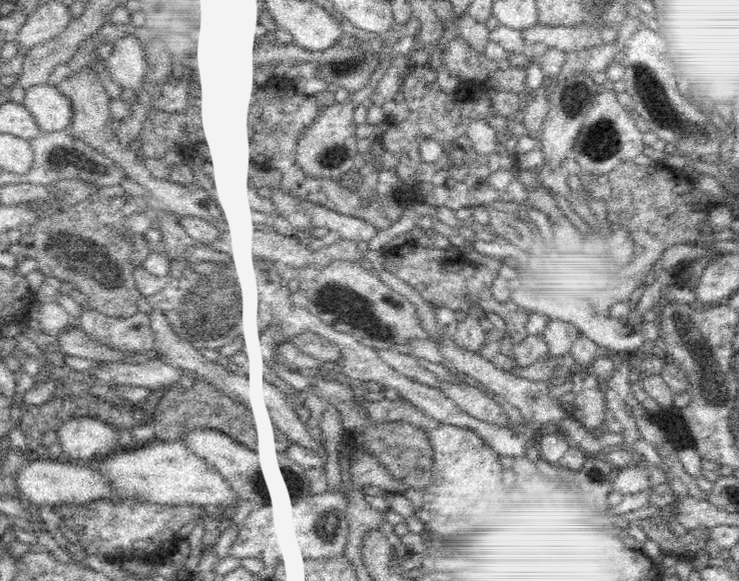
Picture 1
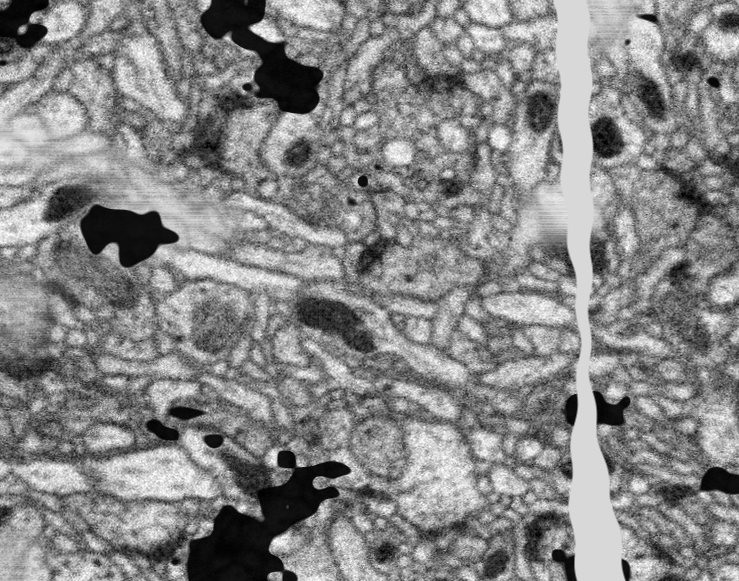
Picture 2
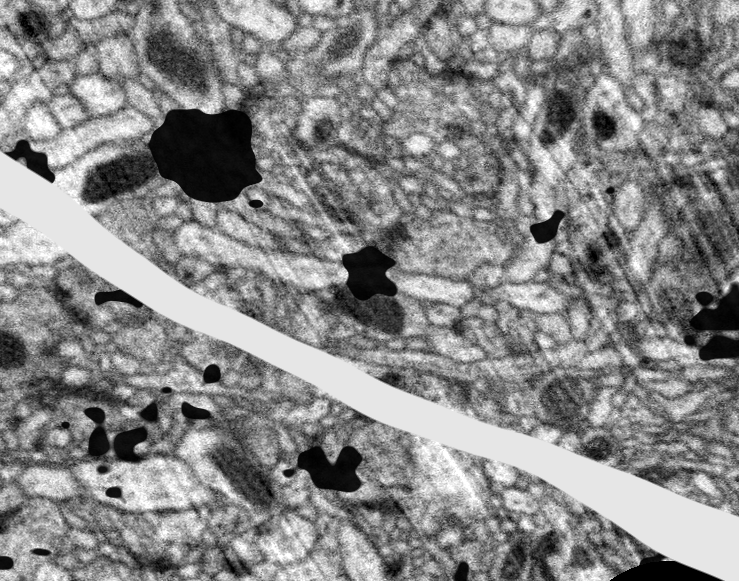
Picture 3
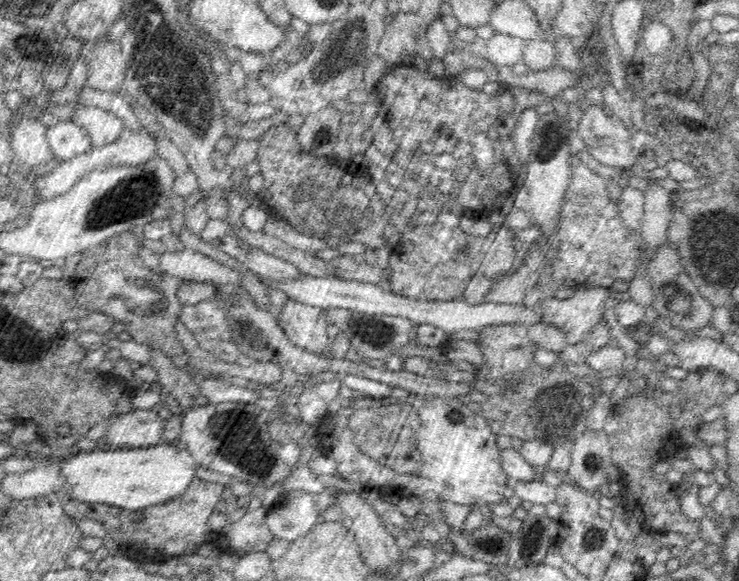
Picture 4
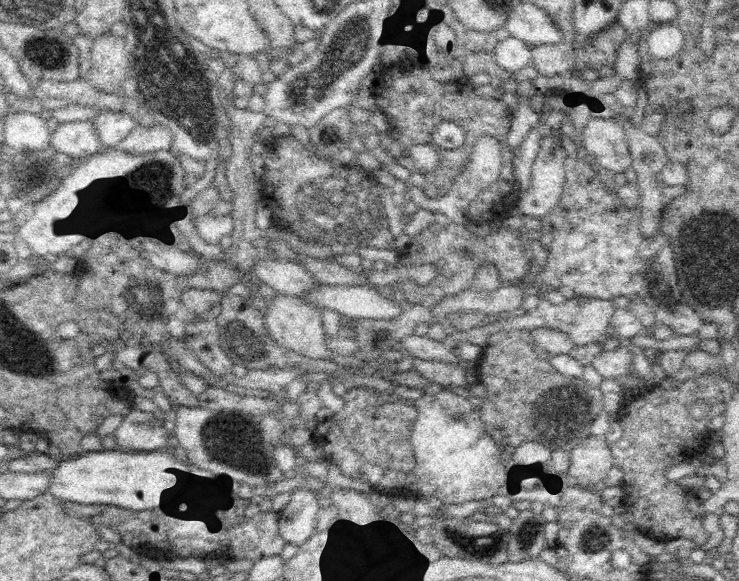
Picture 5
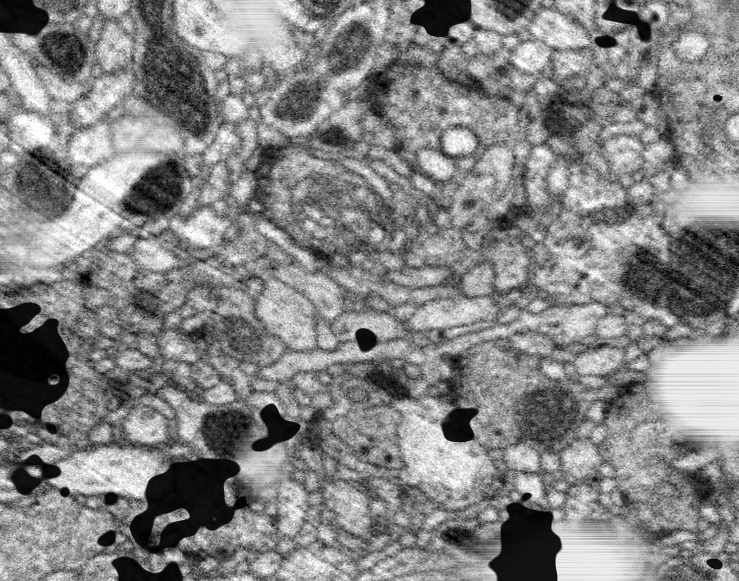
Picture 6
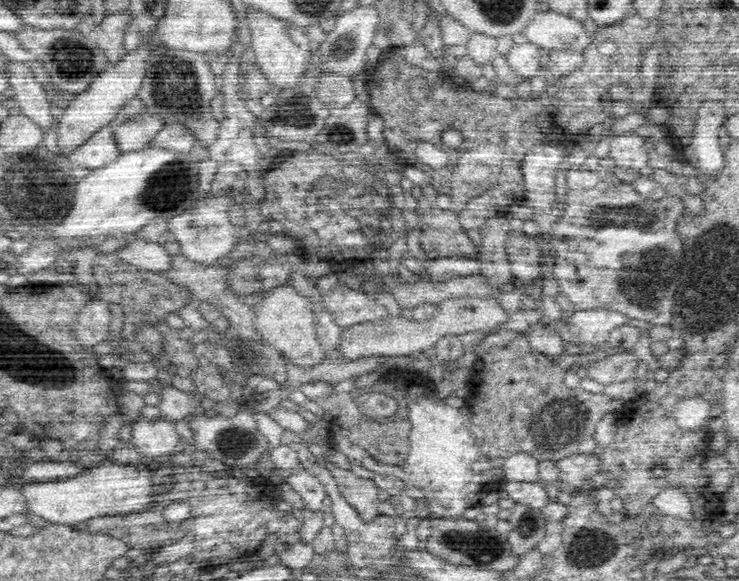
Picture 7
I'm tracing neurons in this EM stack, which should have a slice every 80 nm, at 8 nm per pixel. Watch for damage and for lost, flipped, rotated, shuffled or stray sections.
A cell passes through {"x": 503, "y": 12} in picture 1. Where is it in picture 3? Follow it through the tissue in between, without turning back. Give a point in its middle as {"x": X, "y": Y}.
{"x": 511, "y": 5}

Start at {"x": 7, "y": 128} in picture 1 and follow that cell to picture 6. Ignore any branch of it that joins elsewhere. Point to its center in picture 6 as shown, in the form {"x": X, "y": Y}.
{"x": 88, "y": 148}

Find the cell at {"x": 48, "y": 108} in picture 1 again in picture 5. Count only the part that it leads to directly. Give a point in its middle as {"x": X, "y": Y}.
{"x": 112, "y": 127}

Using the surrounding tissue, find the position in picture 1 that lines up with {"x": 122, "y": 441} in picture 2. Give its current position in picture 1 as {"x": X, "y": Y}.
{"x": 109, "y": 439}

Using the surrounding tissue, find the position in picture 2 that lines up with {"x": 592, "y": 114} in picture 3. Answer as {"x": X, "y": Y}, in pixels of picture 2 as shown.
{"x": 599, "y": 127}

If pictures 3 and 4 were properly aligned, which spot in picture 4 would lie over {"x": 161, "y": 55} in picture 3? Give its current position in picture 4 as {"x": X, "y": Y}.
{"x": 151, "y": 73}

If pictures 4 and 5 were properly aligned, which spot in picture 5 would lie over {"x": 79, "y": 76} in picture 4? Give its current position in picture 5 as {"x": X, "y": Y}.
{"x": 80, "y": 77}

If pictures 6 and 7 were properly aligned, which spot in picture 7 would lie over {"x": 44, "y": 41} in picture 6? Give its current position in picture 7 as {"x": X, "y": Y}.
{"x": 41, "y": 44}

